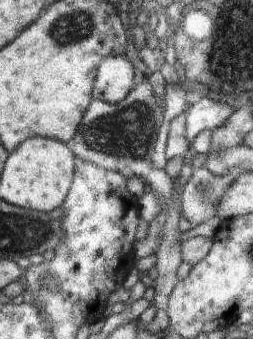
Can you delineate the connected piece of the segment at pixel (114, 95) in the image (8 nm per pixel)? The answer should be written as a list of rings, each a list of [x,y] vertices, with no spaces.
[[[107,57],[98,69],[94,85],[94,99],[107,103],[123,101],[138,82],[139,73],[131,64],[129,57]]]

